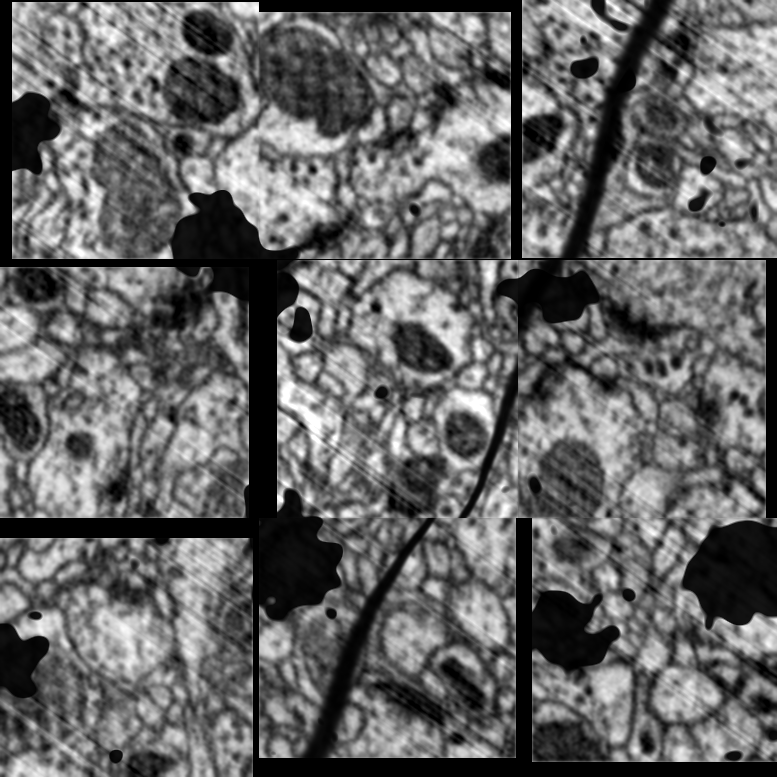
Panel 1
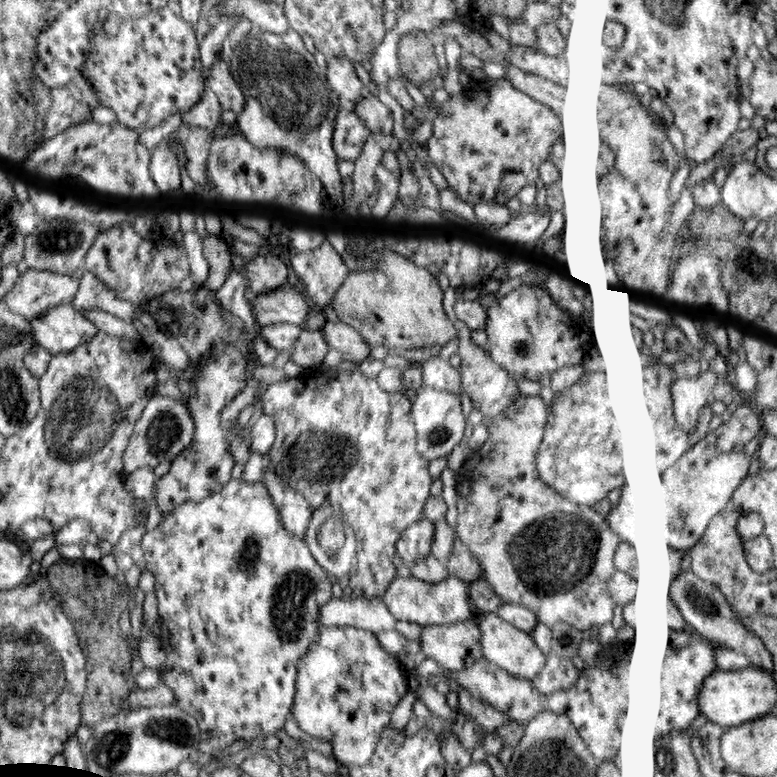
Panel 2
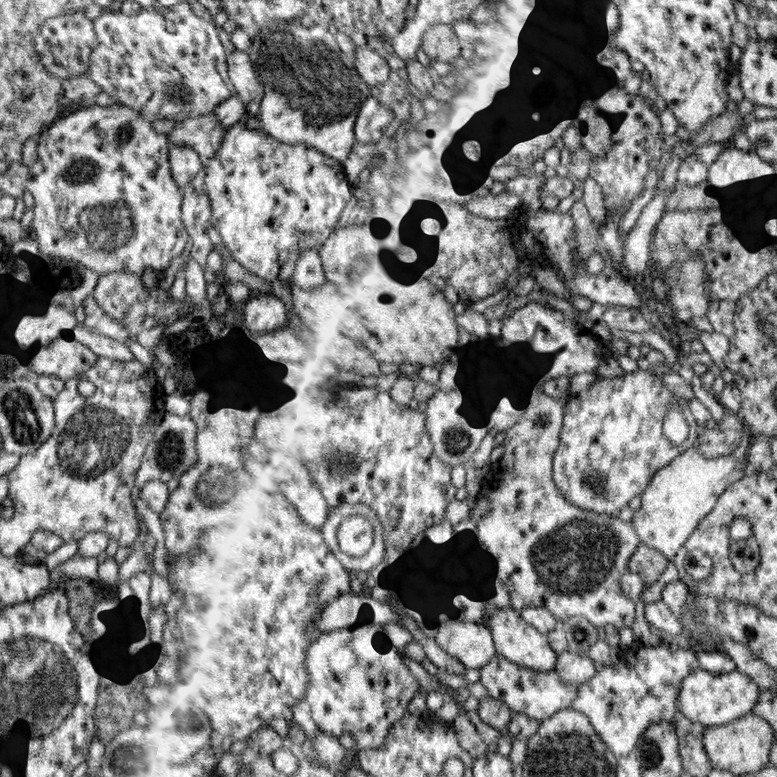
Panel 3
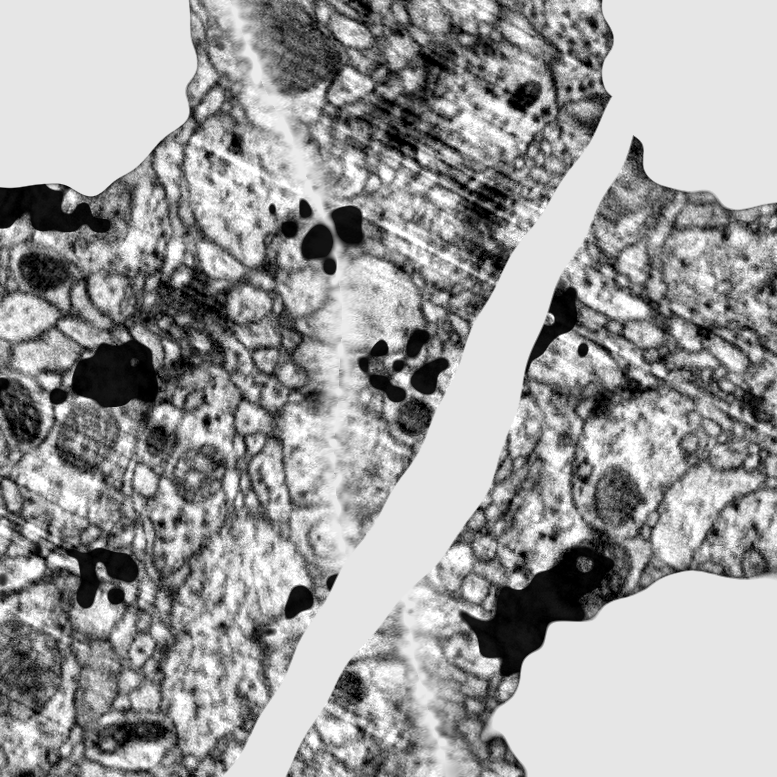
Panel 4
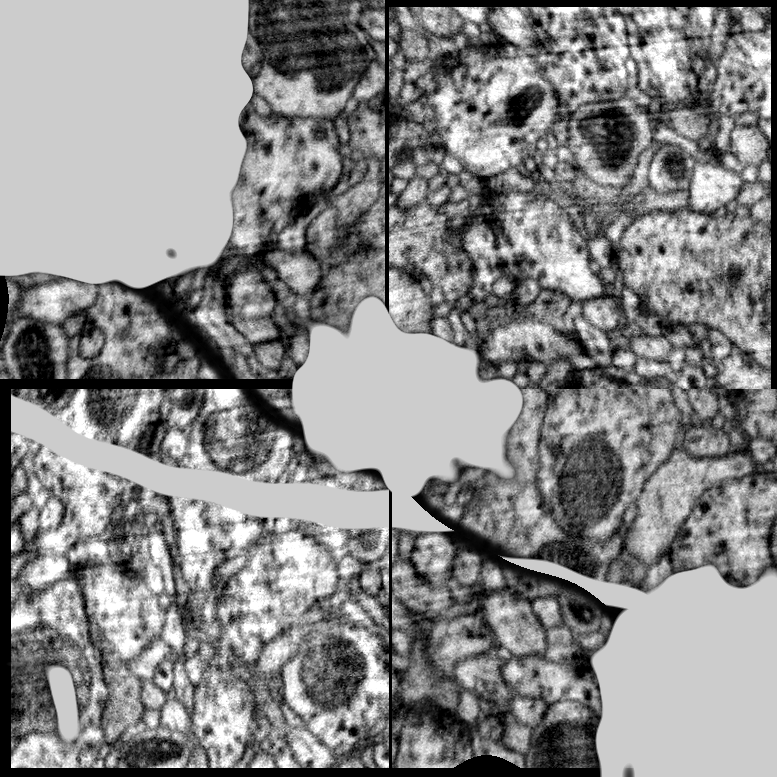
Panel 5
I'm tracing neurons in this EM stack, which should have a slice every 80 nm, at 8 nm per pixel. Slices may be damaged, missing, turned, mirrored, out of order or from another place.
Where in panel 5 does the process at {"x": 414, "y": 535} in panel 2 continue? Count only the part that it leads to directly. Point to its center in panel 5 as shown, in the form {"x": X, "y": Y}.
{"x": 434, "y": 554}

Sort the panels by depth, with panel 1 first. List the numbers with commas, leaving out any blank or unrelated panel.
1, 5, 4, 3, 2

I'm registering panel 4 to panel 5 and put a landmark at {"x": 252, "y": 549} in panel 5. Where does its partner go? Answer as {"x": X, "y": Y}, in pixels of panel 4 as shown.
{"x": 219, "y": 548}

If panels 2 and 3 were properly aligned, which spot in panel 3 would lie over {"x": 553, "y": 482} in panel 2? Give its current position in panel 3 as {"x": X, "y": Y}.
{"x": 574, "y": 489}

